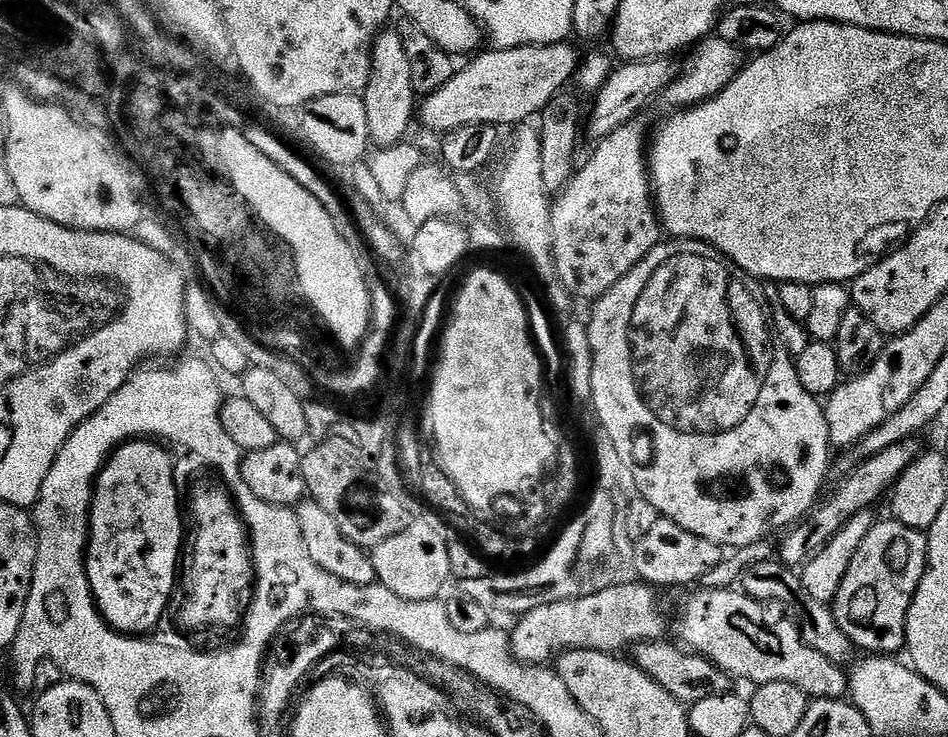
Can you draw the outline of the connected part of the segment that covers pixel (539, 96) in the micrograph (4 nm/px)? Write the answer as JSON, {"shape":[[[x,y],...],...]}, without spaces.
{"shape":[[[572,42],[531,44],[521,48],[501,48],[491,51],[481,51],[479,54],[473,55],[465,63],[469,64],[465,68],[461,67],[457,70],[450,78],[450,82],[446,82],[446,86],[442,86],[442,90],[423,97],[418,108],[419,123],[421,120],[432,132],[447,134],[462,126],[474,126],[475,124],[490,124],[493,126],[510,124],[510,126],[517,126],[531,121],[533,118],[539,117],[543,108],[554,97],[559,96],[568,88],[566,86],[575,77],[576,69],[582,59],[581,53],[576,53],[576,48],[572,45]]]}

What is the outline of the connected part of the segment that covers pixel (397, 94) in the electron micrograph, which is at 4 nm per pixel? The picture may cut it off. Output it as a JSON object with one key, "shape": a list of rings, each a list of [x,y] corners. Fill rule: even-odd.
{"shape":[[[381,31],[372,42],[372,69],[368,84],[363,90],[366,106],[366,126],[370,128],[370,141],[377,149],[394,147],[414,124],[418,97],[410,82],[410,62],[406,54],[406,40],[396,32]]]}

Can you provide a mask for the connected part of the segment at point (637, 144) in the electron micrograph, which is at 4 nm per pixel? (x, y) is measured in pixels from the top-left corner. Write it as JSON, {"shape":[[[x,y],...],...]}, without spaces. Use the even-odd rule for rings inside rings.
{"shape":[[[640,122],[623,124],[595,145],[592,157],[575,169],[569,182],[551,201],[549,214],[550,238],[552,239],[553,264],[556,278],[561,286],[577,301],[601,300],[612,287],[650,250],[662,240],[662,225],[654,207],[654,197],[650,191],[650,180],[646,175],[646,136]]]}

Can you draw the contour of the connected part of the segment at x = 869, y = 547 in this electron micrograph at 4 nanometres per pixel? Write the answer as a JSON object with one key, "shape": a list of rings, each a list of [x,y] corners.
{"shape":[[[891,518],[881,519],[862,538],[862,544],[858,546],[858,552],[854,554],[854,560],[850,562],[846,574],[842,578],[842,584],[835,600],[830,607],[832,617],[844,635],[849,645],[857,644],[864,654],[896,654],[896,651],[905,647],[904,627],[908,621],[908,611],[912,605],[914,594],[920,585],[920,573],[922,571],[922,556],[916,553],[912,545],[913,533],[906,527]]]}

